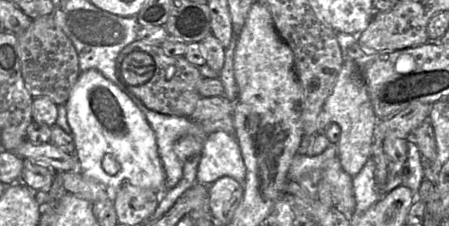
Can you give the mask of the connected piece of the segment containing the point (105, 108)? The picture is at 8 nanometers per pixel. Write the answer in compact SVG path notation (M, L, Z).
M86 70L80 73L65 105L83 175L115 189L131 184L155 192L162 190L165 171L154 130L117 85L97 70Z

